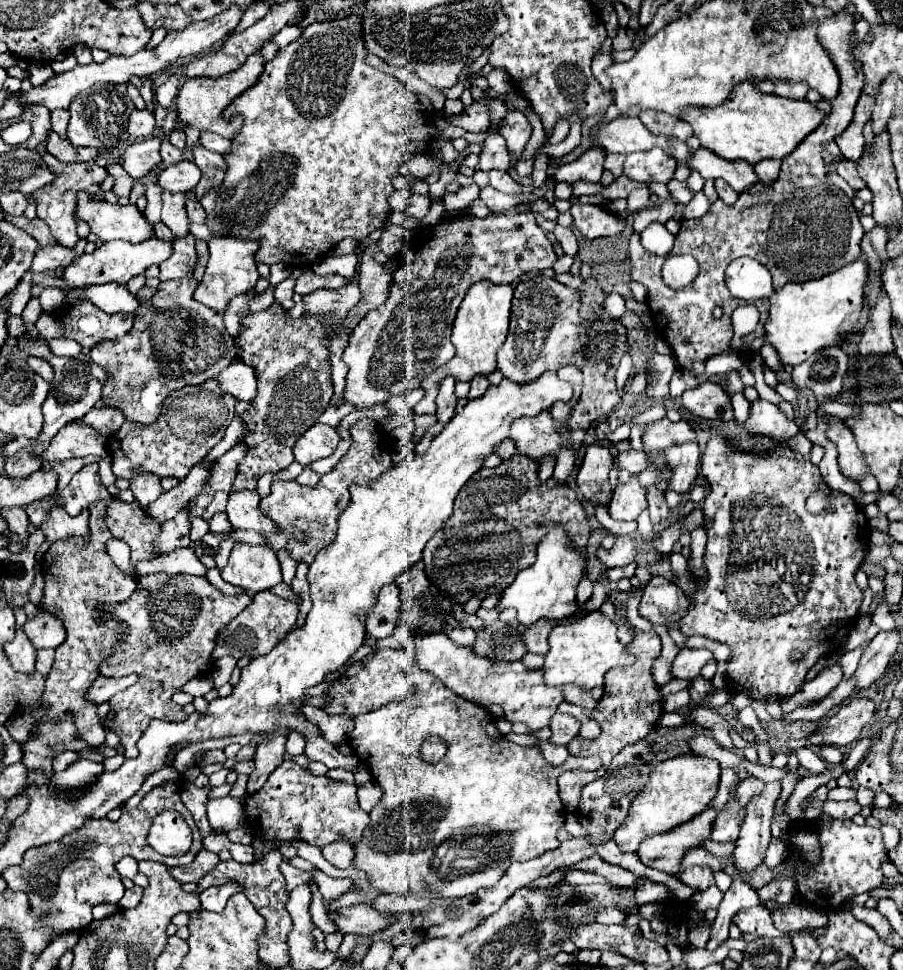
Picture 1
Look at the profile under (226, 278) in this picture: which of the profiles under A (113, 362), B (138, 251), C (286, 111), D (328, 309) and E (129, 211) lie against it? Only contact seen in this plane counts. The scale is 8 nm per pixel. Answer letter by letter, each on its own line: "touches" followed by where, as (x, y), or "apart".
A: touches (203, 303)
B: apart
C: touches (242, 239)
D: apart
E: apart

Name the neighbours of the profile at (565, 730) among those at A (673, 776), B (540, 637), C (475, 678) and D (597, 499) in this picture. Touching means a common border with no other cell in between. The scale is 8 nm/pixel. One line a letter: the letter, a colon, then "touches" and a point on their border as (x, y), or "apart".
A: apart
B: apart
C: touches (551, 717)
D: apart

